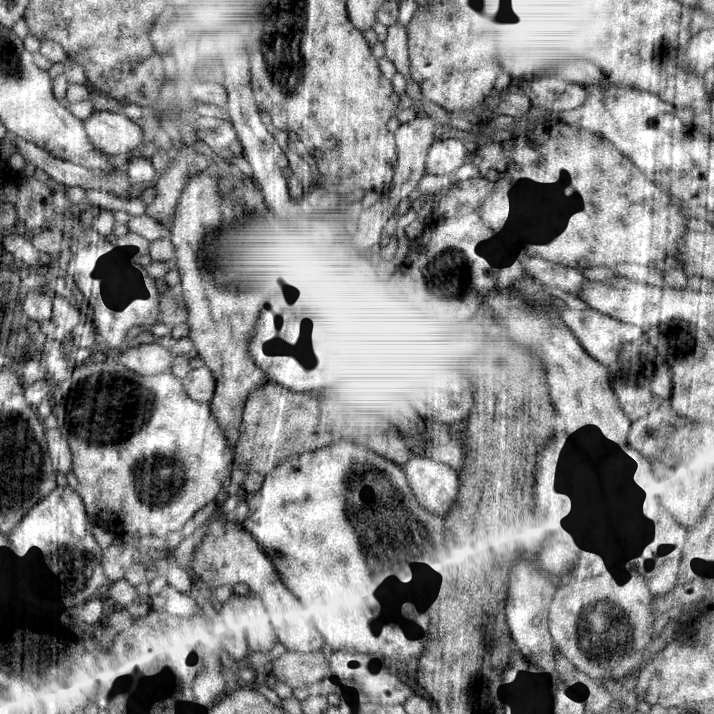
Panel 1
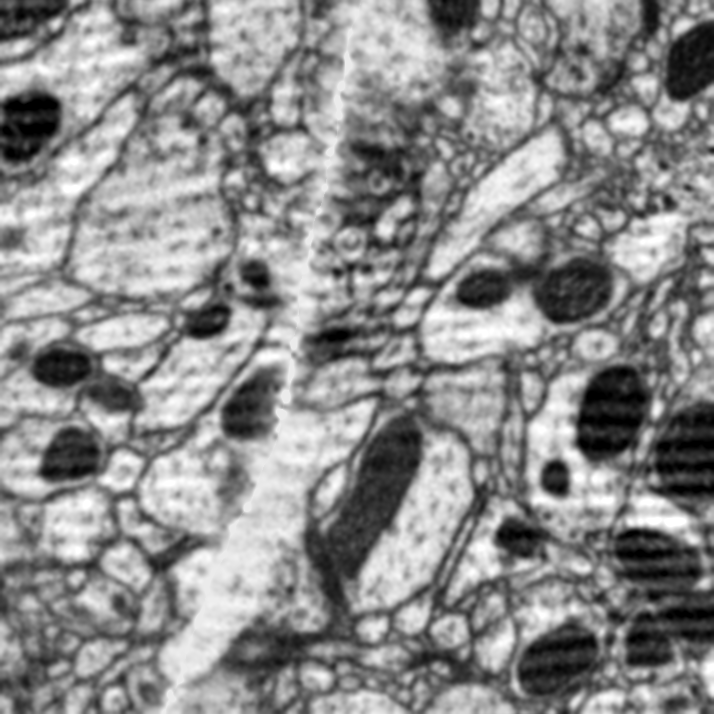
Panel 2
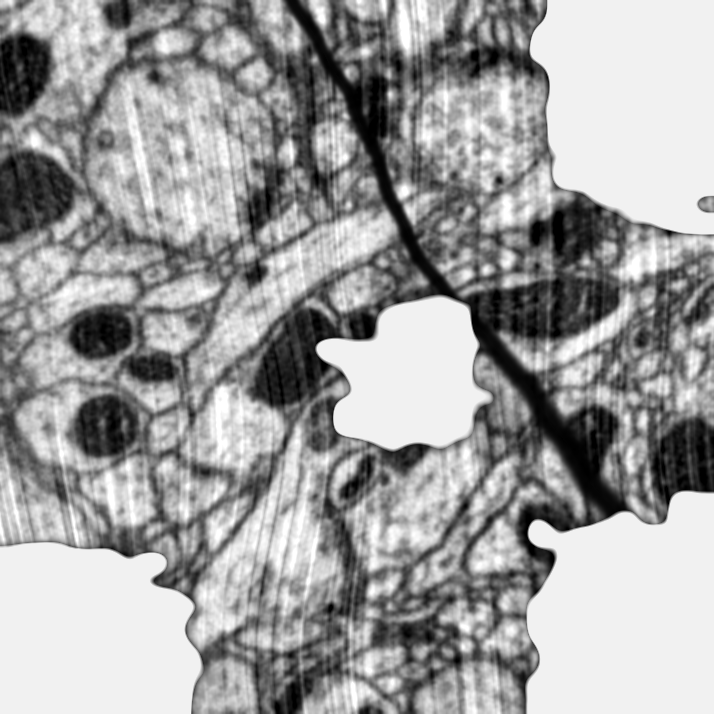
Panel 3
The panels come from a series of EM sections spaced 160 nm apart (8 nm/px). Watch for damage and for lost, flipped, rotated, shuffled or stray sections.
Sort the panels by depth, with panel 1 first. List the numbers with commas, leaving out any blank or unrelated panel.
1, 2, 3

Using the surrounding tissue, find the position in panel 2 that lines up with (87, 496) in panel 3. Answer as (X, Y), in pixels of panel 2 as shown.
(72, 510)

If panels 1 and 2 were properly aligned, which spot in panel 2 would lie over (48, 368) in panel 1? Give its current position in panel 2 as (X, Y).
(664, 364)

